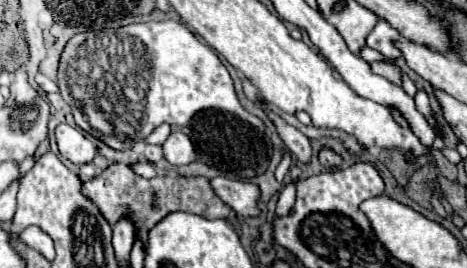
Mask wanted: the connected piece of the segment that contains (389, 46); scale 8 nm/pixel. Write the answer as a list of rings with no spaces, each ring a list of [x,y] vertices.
[[[380,20],[380,22],[374,26],[374,30],[368,34],[366,46],[378,50],[378,52],[380,52],[382,56],[386,56],[386,58],[396,60],[396,58],[400,58],[400,54],[402,54],[402,52],[392,44],[396,38],[400,38],[400,34],[398,34],[396,30],[392,30],[392,26],[388,26],[388,22]]]

